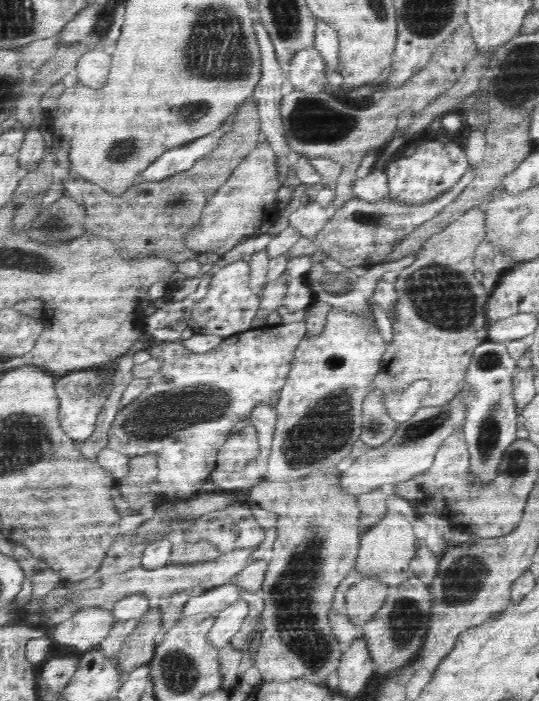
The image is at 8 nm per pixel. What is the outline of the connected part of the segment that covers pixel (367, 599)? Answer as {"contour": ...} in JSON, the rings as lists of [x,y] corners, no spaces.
{"contour":[[[362,580],[360,584],[352,586],[346,596],[344,612],[348,618],[360,629],[366,624],[386,602],[388,586],[380,580]]]}

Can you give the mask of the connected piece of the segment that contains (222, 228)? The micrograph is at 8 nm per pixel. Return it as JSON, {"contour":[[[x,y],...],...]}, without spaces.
{"contour":[[[262,139],[238,164],[228,182],[208,200],[196,228],[188,232],[184,240],[185,246],[198,254],[212,251],[222,257],[228,250],[251,236],[269,234],[270,226],[279,218],[280,208],[276,192],[283,186],[280,182],[276,153],[270,144]]]}

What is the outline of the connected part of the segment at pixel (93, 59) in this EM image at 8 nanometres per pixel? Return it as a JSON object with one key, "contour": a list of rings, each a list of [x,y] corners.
{"contour":[[[90,50],[78,62],[80,82],[88,88],[102,88],[110,74],[110,56],[104,50]]]}

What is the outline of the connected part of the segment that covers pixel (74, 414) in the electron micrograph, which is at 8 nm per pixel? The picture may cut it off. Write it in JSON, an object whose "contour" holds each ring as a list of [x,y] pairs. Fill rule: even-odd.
{"contour":[[[102,367],[75,370],[62,376],[56,382],[56,394],[60,402],[58,418],[61,429],[78,444],[92,436],[98,415],[104,409],[104,404],[113,390],[113,380],[104,375]]]}

